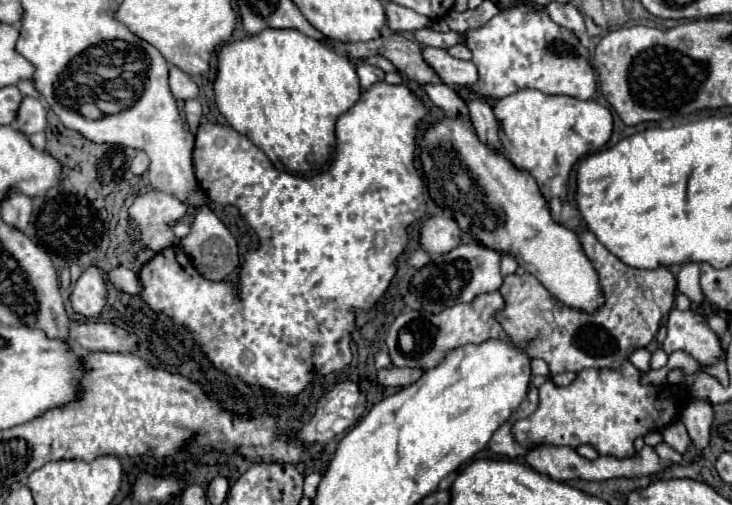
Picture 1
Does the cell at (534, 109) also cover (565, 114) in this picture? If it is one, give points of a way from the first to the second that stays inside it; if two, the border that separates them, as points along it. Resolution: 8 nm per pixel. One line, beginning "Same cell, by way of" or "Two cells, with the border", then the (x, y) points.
Same cell, by way of (558, 120)

